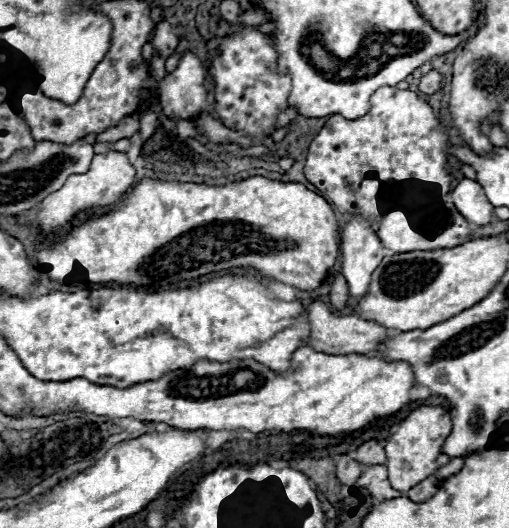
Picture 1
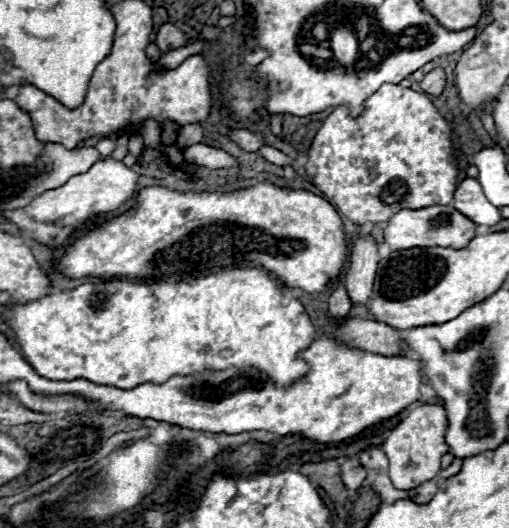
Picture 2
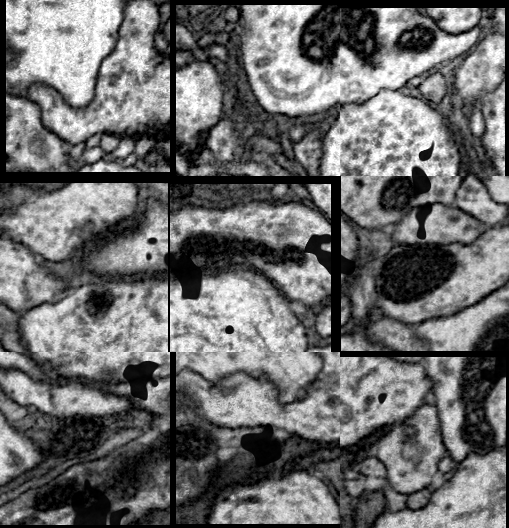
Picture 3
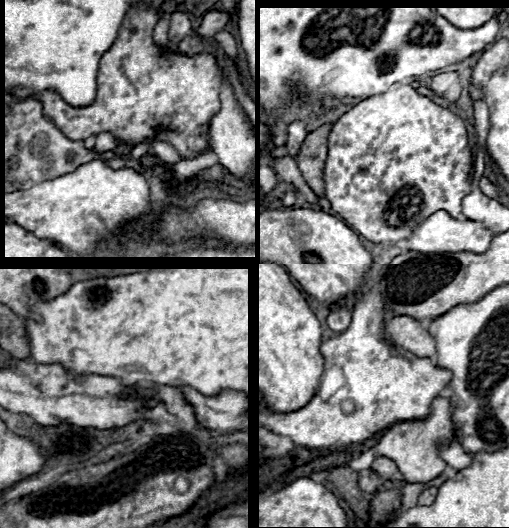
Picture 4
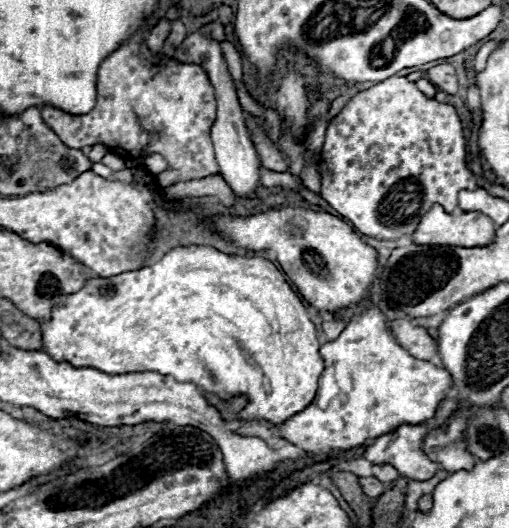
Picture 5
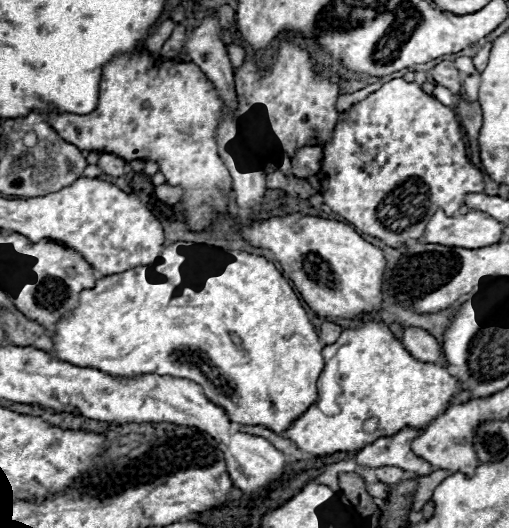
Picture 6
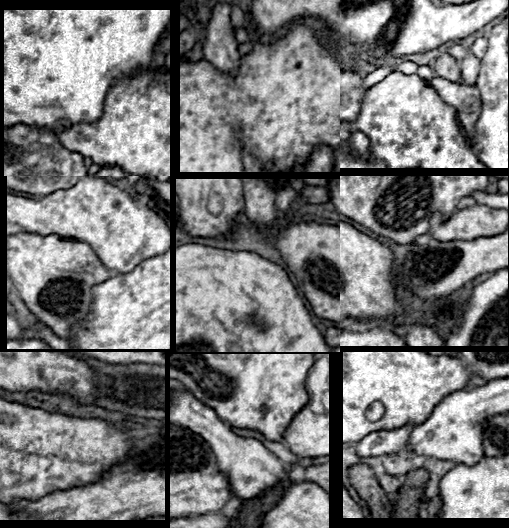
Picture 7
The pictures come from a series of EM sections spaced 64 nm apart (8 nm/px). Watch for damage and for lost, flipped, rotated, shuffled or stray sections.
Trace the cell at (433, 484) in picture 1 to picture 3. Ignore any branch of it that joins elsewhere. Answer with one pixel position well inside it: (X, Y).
(415, 502)

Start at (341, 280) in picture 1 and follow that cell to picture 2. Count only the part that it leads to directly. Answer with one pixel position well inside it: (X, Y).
(340, 304)

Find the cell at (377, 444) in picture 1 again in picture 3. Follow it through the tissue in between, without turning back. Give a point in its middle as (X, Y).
(373, 467)

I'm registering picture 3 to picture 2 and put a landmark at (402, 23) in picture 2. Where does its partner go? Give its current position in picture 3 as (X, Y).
(398, 30)

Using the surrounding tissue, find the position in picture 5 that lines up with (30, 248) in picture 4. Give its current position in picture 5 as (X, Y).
(26, 256)

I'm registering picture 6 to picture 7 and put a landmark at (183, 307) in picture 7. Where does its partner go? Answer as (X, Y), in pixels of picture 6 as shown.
(177, 305)

